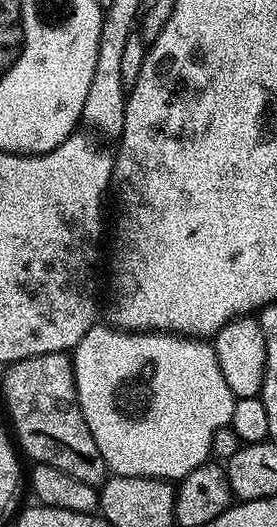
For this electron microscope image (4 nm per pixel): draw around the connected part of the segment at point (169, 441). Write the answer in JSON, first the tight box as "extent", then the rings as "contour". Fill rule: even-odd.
{"extent":[72,322,236,482],"contour":[[[102,322],[95,323],[72,350],[76,394],[78,405],[84,414],[84,422],[92,438],[96,438],[96,446],[104,458],[107,469],[114,476],[150,476],[154,480],[180,482],[185,476],[192,474],[192,470],[196,470],[211,459],[216,432],[221,428],[229,428],[232,418],[236,397],[232,394],[232,390],[228,390],[228,382],[224,382],[224,374],[220,374],[220,362],[216,362],[213,343],[202,338],[179,336],[169,332],[127,332],[117,326],[109,327],[105,328]]]}

